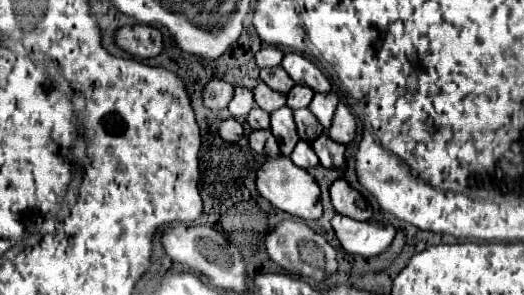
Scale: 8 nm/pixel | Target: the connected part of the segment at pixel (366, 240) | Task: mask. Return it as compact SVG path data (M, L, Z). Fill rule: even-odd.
M337 214L331 224L341 246L347 252L359 254L363 258L371 258L385 252L395 238L395 228L391 224L355 222L341 214Z

